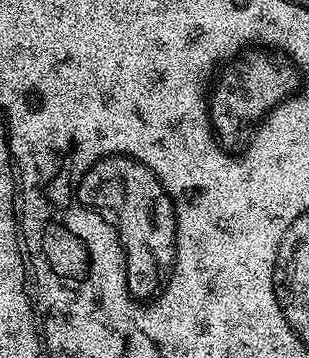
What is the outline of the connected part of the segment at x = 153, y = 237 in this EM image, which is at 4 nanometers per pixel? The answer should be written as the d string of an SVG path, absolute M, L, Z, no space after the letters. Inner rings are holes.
M104 151L104 155L96 155L96 159L72 179L68 200L71 207L84 211L84 215L92 215L99 227L108 227L110 241L116 242L120 251L120 271L124 271L124 295L128 295L128 303L139 311L156 307L156 303L168 295L168 287L172 287L172 279L176 279L180 268L180 203L176 203L176 195L168 191L168 183L164 183L160 171L156 171L148 159L132 155L132 151Z

